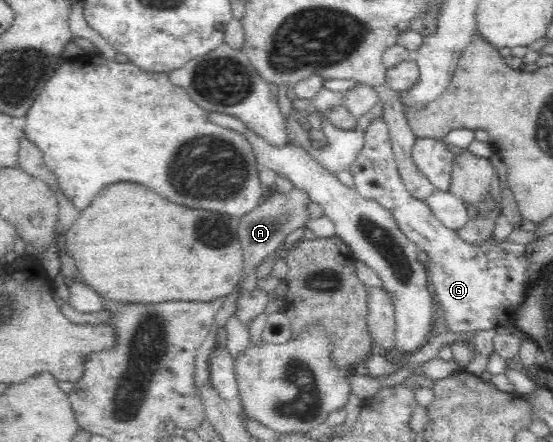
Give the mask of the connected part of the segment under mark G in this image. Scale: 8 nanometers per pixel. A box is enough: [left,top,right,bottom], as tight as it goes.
[348,117,527,338]

